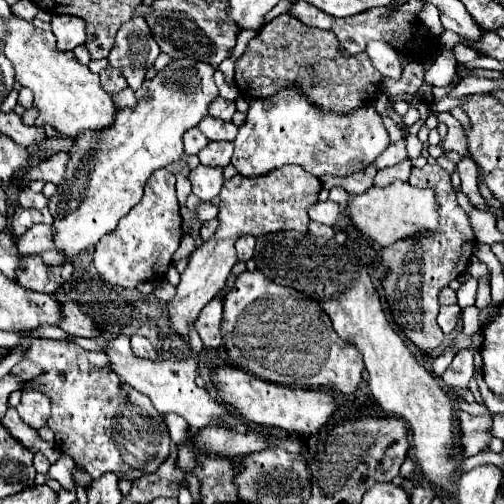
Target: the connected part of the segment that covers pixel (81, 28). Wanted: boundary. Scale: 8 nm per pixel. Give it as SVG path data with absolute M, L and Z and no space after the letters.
M52 16L52 32L58 40L60 50L74 50L78 44L86 40L86 20L74 16Z

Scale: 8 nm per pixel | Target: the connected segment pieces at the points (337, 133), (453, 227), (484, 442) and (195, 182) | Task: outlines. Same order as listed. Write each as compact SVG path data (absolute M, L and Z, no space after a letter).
M290 86L266 100L250 102L246 122L238 128L232 164L238 174L248 178L262 176L286 164L298 164L316 178L324 174L350 176L370 166L388 144L390 140L382 114L378 114L370 102L364 102L354 112L336 114L312 104L302 94L300 86Z
M442 166L412 168L408 182L418 188L436 190L436 200L440 204L438 208L440 228L430 238L406 238L384 248L382 252L382 264L386 266L384 290L386 290L386 300L390 304L392 318L398 324L398 328L406 332L406 336L420 348L422 354L428 354L434 348L438 348L444 340L444 332L438 328L436 322L438 308L440 308L438 294L454 278L466 272L470 256L474 252L476 238L466 212L456 202L456 192L452 188L450 174Z
M458 412L460 428L462 428L462 446L464 456L472 456L484 452L492 440L490 424L492 416L472 416L468 412Z
M200 164L196 170L190 172L190 182L192 182L192 192L200 200L210 202L214 196L220 194L220 188L224 184L224 170L222 168L206 168Z

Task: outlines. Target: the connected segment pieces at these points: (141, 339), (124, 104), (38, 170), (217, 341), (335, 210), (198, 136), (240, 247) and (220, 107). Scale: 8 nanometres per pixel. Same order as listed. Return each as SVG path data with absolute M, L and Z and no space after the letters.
M134 334L130 340L132 340L132 350L134 350L136 356L140 356L140 358L148 358L148 360L156 360L156 358L158 358L156 350L152 348L152 344L150 344L150 340L148 340L146 336Z
M126 88L124 92L118 92L112 96L114 104L118 104L118 108L134 108L134 104L138 104L134 92L130 88Z
M56 152L48 160L40 162L38 166L28 168L24 178L30 180L42 180L42 182L52 182L60 184L64 174L66 174L66 164L68 164L68 152Z
M214 296L206 308L202 308L198 320L196 320L196 330L204 342L206 348L222 348L222 334L220 334L220 322L222 322L222 296Z
M324 200L324 202L318 202L314 204L310 210L308 210L310 218L314 222L320 222L320 224L326 224L326 226L334 226L338 216L340 216L340 206L332 200Z
M192 128L184 134L184 152L186 154L198 154L206 144L208 144L208 138L198 128Z
M242 236L236 242L236 254L238 254L238 262L248 262L252 258L254 252L254 236Z
M216 98L210 106L210 114L214 116L214 118L222 118L222 120L230 120L230 116L232 116L232 108L224 108L224 104L228 104L230 106L230 102L228 100L224 100L224 98Z

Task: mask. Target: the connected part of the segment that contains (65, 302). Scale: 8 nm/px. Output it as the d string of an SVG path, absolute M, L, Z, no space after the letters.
M56 292L54 298L58 298L62 306L62 320L60 320L62 330L66 330L72 336L86 336L86 338L94 338L100 334L100 328L86 314L82 314L80 308L64 296L64 292Z

